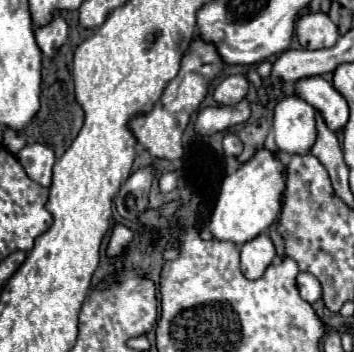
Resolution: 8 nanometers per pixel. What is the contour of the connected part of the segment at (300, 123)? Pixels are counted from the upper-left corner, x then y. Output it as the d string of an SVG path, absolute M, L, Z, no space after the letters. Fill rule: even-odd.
M298 94L282 96L274 106L272 128L282 154L306 154L316 140L314 108Z

